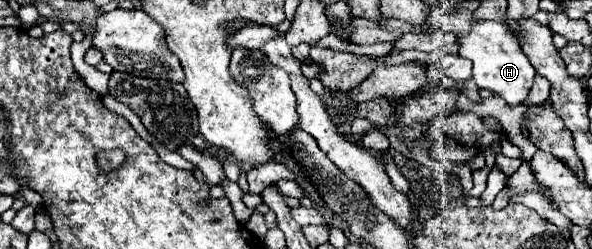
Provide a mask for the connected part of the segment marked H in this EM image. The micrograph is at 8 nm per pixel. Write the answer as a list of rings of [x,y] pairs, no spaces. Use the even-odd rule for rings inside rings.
[[[474,19],[470,33],[466,35],[456,35],[458,37],[458,45],[460,45],[460,55],[470,59],[474,69],[474,83],[478,87],[490,89],[496,95],[504,97],[508,101],[510,107],[520,105],[532,87],[532,79],[536,75],[534,67],[530,65],[528,57],[524,55],[524,51],[520,49],[520,43],[516,39],[514,33],[508,31],[508,27],[504,27],[500,21],[486,21],[486,19]]]

